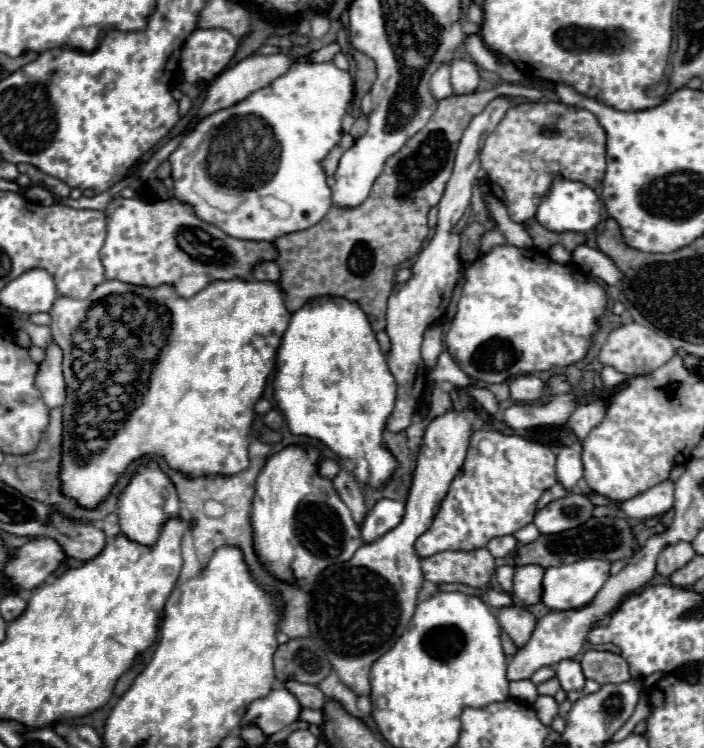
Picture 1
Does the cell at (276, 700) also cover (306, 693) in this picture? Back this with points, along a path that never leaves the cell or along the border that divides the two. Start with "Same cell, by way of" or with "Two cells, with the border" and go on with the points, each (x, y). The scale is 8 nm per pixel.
Two cells, with the border (283, 686), (296, 696), (303, 709)

